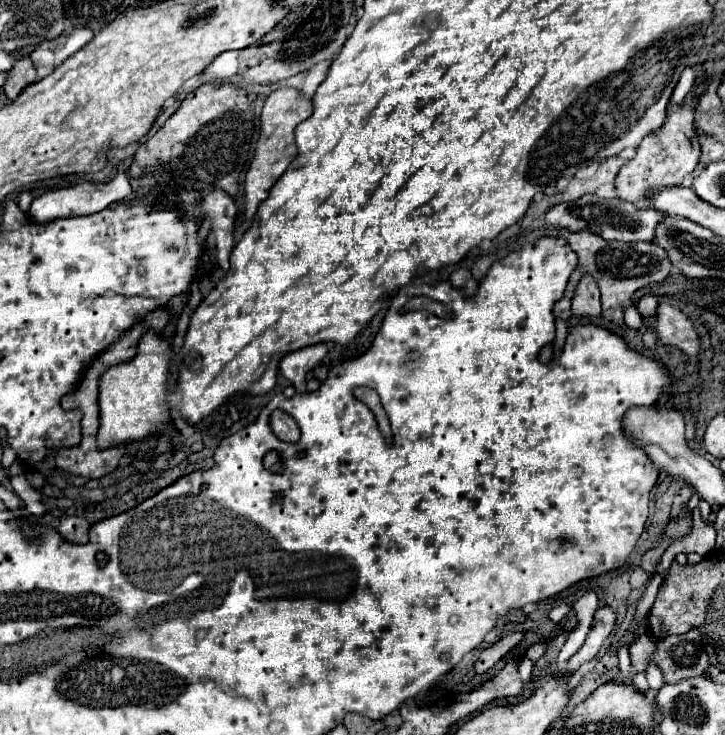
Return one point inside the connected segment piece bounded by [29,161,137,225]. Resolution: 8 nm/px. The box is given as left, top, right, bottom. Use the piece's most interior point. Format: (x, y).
(87, 198)

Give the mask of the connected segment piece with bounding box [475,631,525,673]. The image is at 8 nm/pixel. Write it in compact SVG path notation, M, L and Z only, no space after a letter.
M513 631L513 633L509 633L507 637L503 637L501 641L497 641L495 645L491 645L491 647L487 647L485 651L481 651L481 655L479 655L479 659L477 659L477 663L475 663L475 673L485 673L485 671L489 671L499 659L503 659L521 639L523 639L523 631Z

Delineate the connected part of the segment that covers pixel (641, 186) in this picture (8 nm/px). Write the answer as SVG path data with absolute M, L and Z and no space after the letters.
M703 83L695 89L695 93L689 93L687 99L683 101L681 109L675 113L669 113L663 127L655 133L649 135L639 147L635 159L631 159L627 165L621 167L619 175L615 177L615 191L617 197L633 203L635 207L653 207L651 199L651 189L657 187L671 187L671 185L681 185L683 177L691 173L697 163L699 163L699 143L697 143L697 131L693 127L693 101L697 95L703 91Z

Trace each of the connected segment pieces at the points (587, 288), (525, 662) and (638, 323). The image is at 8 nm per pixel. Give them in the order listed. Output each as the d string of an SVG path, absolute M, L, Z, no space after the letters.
M585 275L575 289L575 297L571 301L571 311L575 317L601 317L601 297L595 281Z
M523 657L523 659L519 661L519 675L521 675L523 683L529 683L529 681L531 681L533 667L535 667L535 663L533 663L533 661L529 661L529 657Z
M629 306L625 309L624 322L629 328L634 330L638 330L643 326L642 316L639 315L635 306Z

